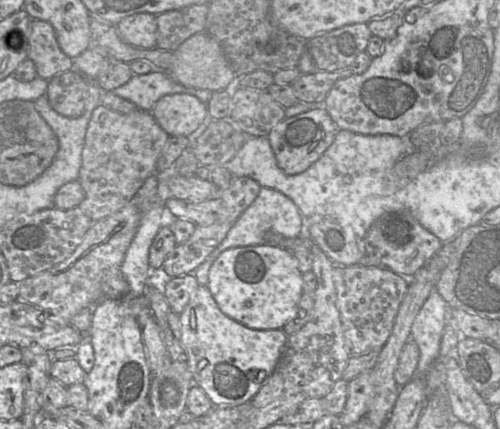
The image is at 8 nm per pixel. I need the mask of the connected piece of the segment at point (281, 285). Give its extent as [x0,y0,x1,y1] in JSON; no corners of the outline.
[208,245,303,330]

